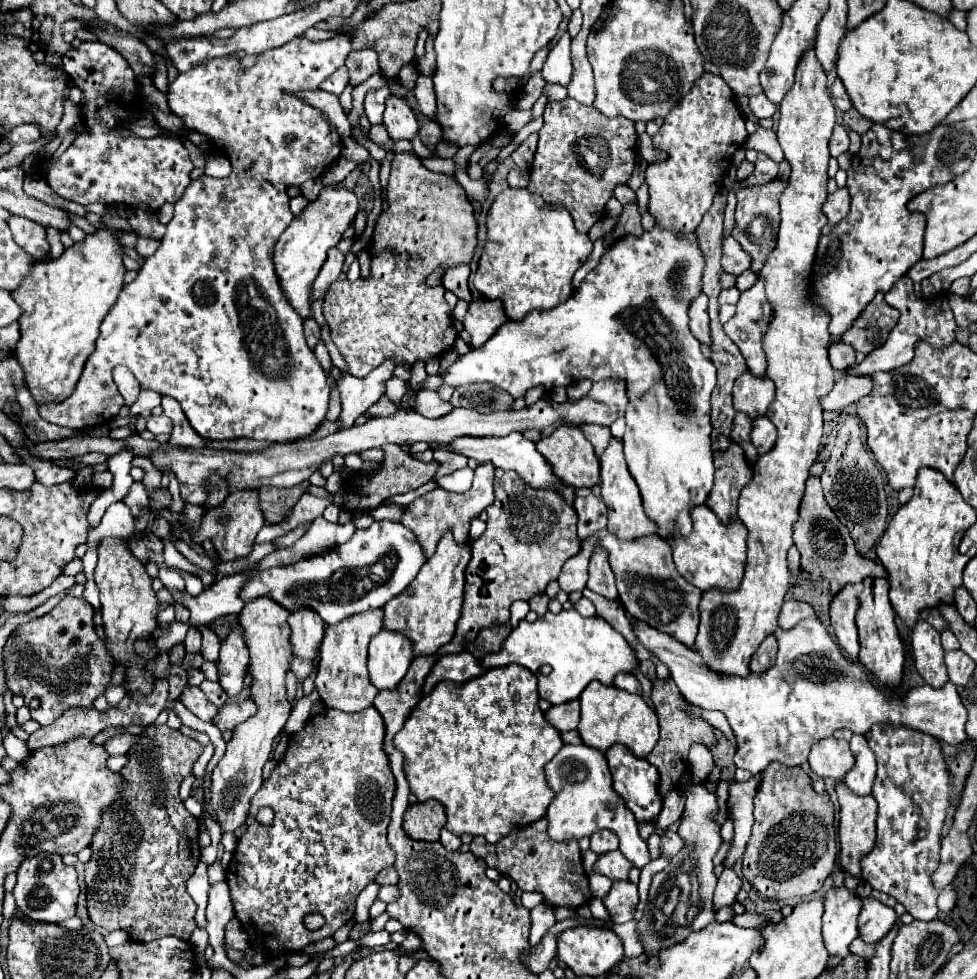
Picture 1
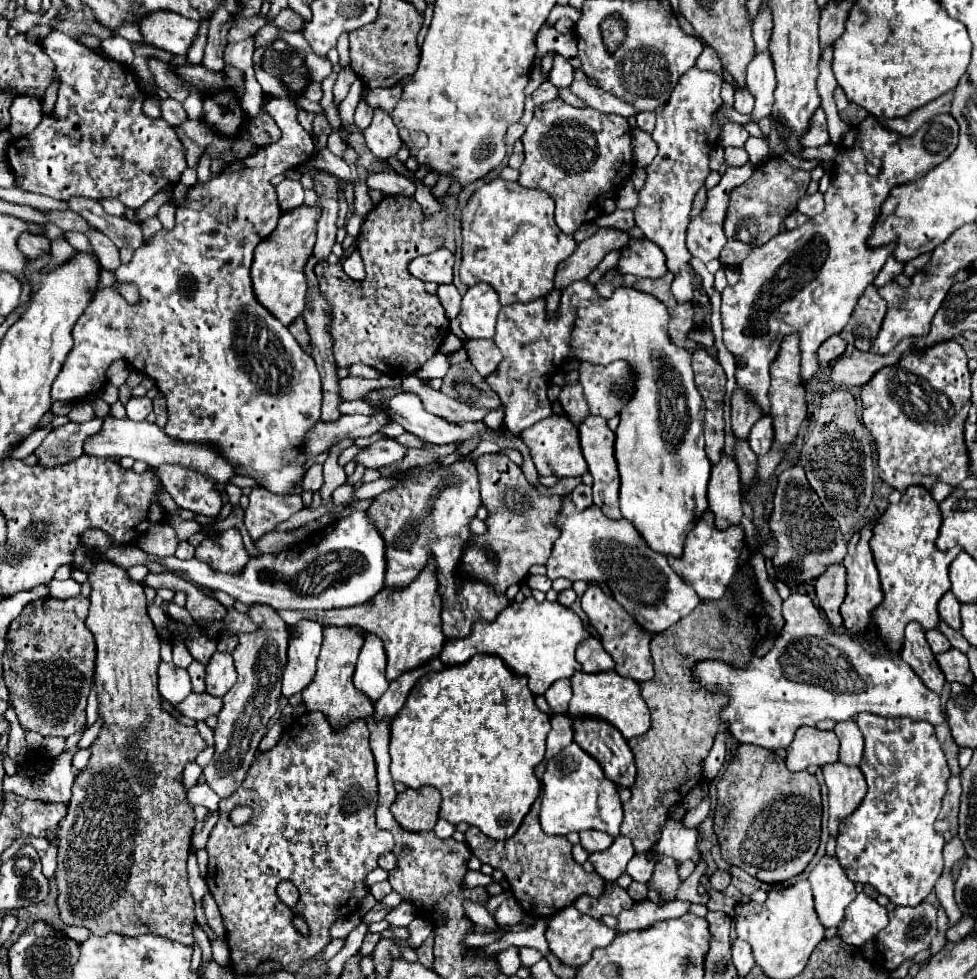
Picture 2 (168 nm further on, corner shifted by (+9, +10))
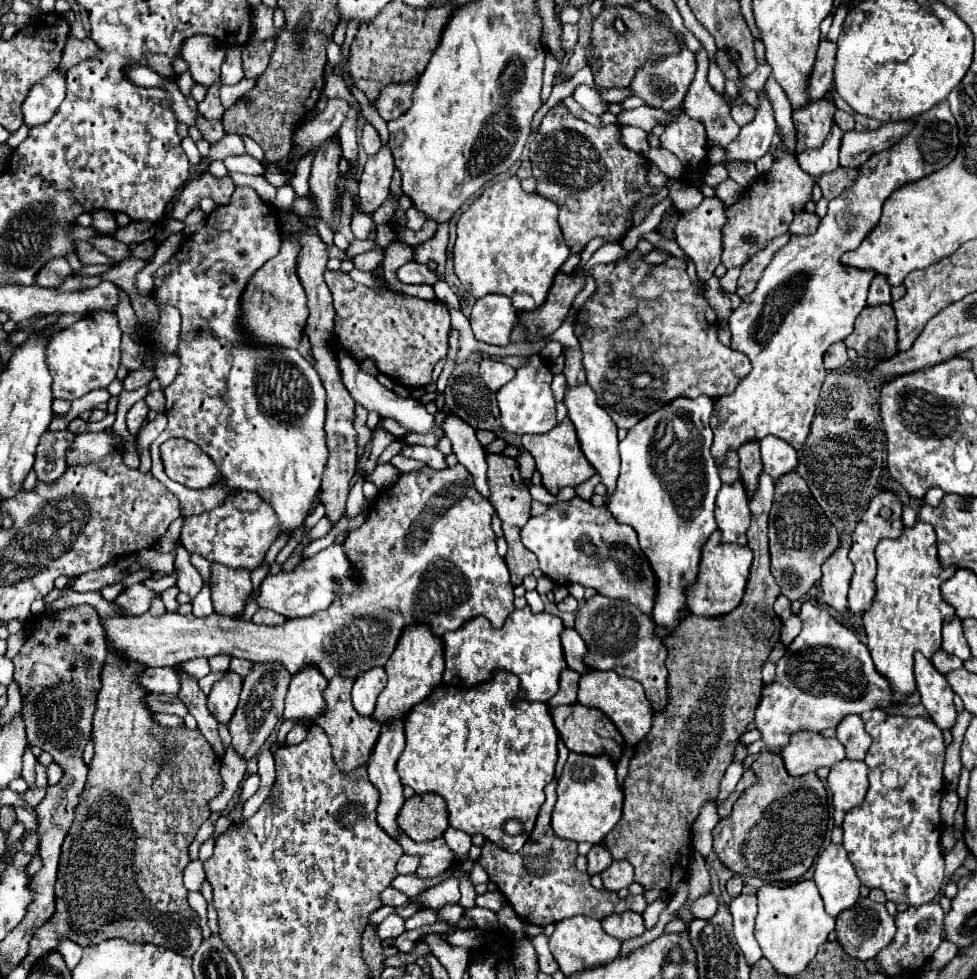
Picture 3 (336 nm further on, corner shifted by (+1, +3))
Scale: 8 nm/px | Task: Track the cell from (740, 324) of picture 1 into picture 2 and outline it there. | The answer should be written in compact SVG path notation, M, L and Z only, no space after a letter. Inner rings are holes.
M940 114L934 120L922 124L912 136L898 136L896 132L886 132L886 128L878 128L874 116L868 116L858 128L850 130L846 140L838 144L838 154L834 158L834 168L830 174L830 186L824 194L826 208L822 214L810 218L806 224L784 230L766 244L754 248L748 258L740 264L740 280L734 286L728 286L722 292L722 324L724 324L724 344L734 356L742 356L746 360L744 368L736 368L736 384L742 388L748 398L758 404L762 414L770 416L768 404L768 386L770 386L770 364L778 356L780 344L788 334L798 334L800 338L800 380L802 384L810 384L818 372L816 350L824 340L848 324L850 314L866 290L866 286L880 272L882 264L890 256L894 248L868 248L866 240L872 232L874 222L878 220L880 206L888 198L890 190L898 184L918 180L942 160L946 160L958 144L958 124L950 114ZM878 162L880 170L868 174L866 164Z

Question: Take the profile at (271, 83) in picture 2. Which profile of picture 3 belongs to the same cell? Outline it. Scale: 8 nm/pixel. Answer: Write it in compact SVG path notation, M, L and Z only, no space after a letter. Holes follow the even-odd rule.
M242 79L240 83L236 85L222 85L222 91L220 91L220 99L222 99L222 105L224 109L230 109L242 95L246 95L252 87L254 87L254 81L256 79Z

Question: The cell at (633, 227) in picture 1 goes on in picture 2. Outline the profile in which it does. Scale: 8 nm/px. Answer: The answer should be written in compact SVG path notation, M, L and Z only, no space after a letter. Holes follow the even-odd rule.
M600 228L594 236L580 242L572 256L568 256L562 264L558 264L556 278L554 278L554 288L562 292L572 282L584 280L602 262L602 258L608 252L624 248L628 244L628 240L630 240L628 234L622 232L622 230Z

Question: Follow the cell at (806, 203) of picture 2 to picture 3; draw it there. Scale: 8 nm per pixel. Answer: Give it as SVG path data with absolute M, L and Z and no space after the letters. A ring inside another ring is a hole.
M800 211L794 217L792 225L790 225L790 233L794 233L794 235L812 235L818 229L818 223L820 223L820 217L816 213Z

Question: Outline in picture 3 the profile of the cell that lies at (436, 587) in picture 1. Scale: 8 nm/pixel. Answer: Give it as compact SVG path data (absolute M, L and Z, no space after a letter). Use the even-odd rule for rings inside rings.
M412 623L402 631L398 639L398 647L394 649L392 657L384 665L388 673L388 683L384 691L378 697L374 719L380 723L386 723L394 717L404 717L416 703L420 703L436 685L442 683L442 671L444 671L444 643L438 635L430 631L430 625L426 623Z

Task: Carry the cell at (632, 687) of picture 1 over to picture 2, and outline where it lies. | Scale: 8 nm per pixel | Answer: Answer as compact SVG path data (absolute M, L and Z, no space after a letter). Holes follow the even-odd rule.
M590 636L590 638L582 640L576 646L576 660L582 666L582 672L614 670L614 660L602 648L602 644L600 644L600 640L596 636Z

